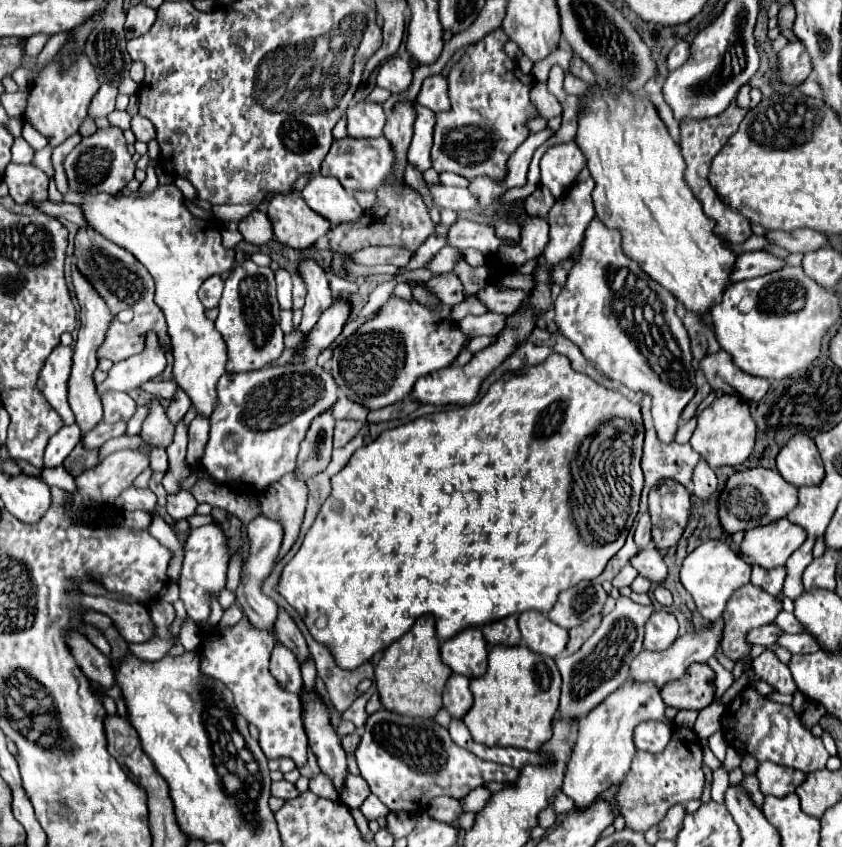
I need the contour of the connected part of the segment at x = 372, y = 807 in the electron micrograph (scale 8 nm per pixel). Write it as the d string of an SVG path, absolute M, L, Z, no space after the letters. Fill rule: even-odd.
M370 795L370 797L362 803L360 811L364 813L366 819L378 819L378 817L382 817L382 815L384 815L384 817L388 815L388 807L386 807L376 795Z

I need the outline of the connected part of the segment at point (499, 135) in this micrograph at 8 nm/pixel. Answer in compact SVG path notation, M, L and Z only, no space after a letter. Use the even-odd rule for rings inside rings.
M502 29L488 33L482 41L468 45L466 55L450 71L448 83L450 83L452 111L444 113L444 115L436 115L436 133L434 133L434 147L432 147L432 165L438 173L452 171L466 179L490 177L492 181L502 183L508 173L506 163L508 163L510 155L530 135L528 121L538 117L538 111L530 101L530 91L532 91L536 79L532 75L524 75L518 69L516 61L512 61L504 53L506 41L508 41L508 37L504 35Z

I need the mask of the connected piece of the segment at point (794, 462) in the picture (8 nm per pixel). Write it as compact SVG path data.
M808 435L792 437L776 457L778 473L794 487L818 485L824 479L824 463Z

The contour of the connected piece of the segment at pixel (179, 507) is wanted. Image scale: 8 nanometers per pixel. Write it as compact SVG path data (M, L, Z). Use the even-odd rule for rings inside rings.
M182 491L180 495L168 495L166 507L168 507L168 513L172 519L188 519L188 517L196 515L198 501L188 491Z

